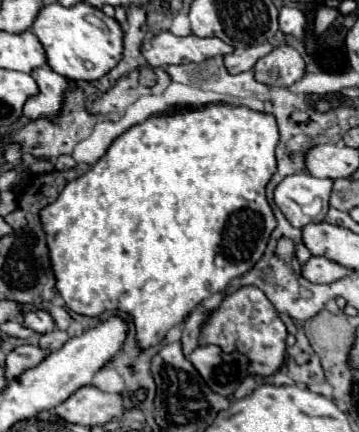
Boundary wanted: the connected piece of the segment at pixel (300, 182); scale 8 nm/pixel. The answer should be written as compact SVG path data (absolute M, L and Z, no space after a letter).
M303 171L297 175L285 177L275 187L273 199L275 199L275 205L281 209L281 213L287 217L287 221L293 227L303 229L305 225L311 223L311 219L305 217L301 213L301 209L297 209L297 205L299 203L311 203L317 197L321 197L323 203L329 203L331 189L333 189L331 179L317 179L317 177L309 175L307 171Z

